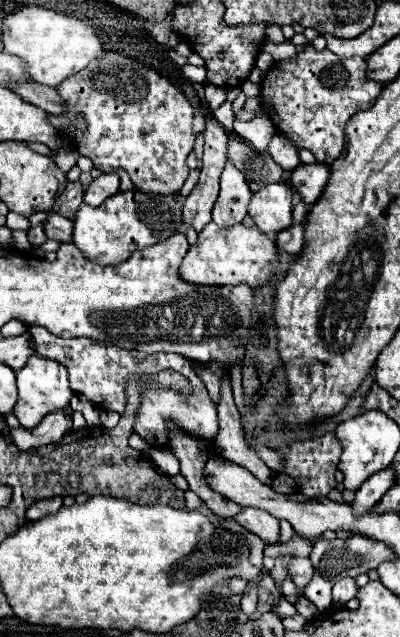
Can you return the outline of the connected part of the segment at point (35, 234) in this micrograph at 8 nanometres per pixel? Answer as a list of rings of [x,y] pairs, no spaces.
[[[38,224],[38,226],[34,226],[34,228],[28,228],[28,240],[30,240],[32,246],[40,246],[40,244],[44,244],[44,242],[48,240],[46,234],[44,234],[44,226]]]

